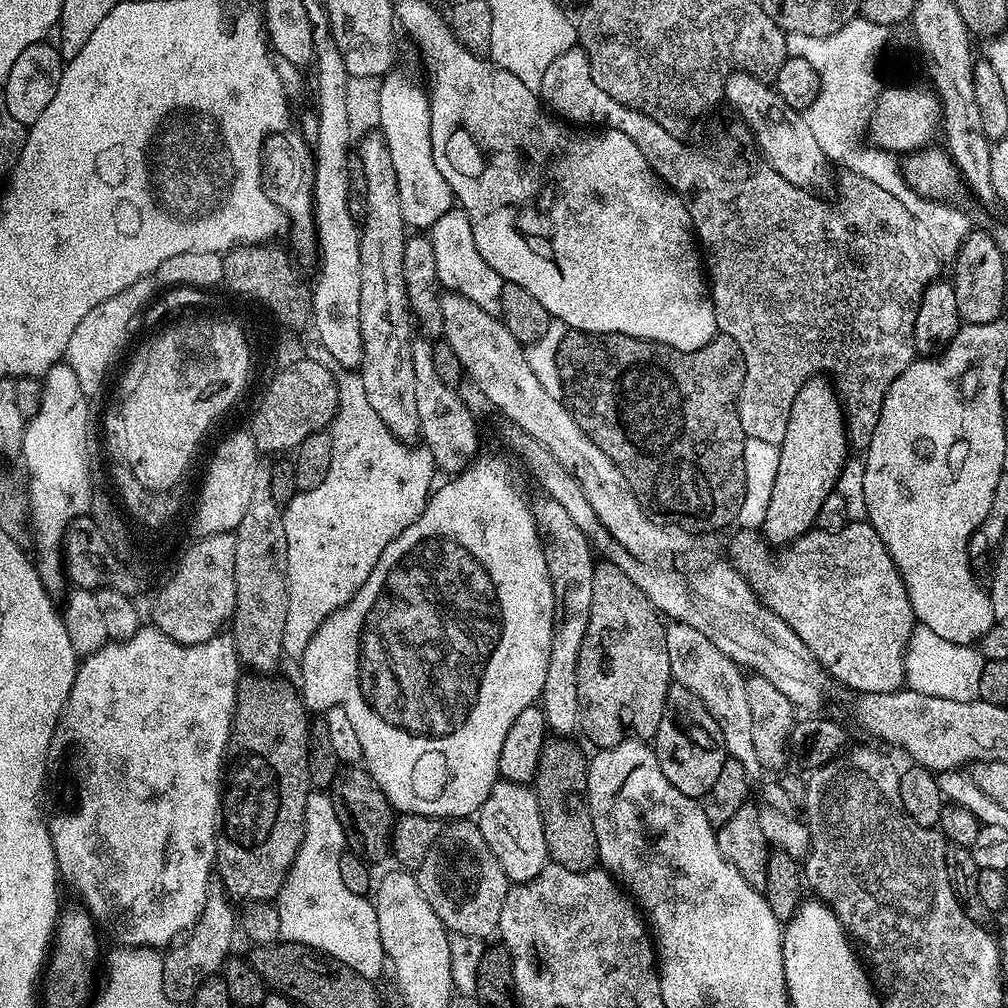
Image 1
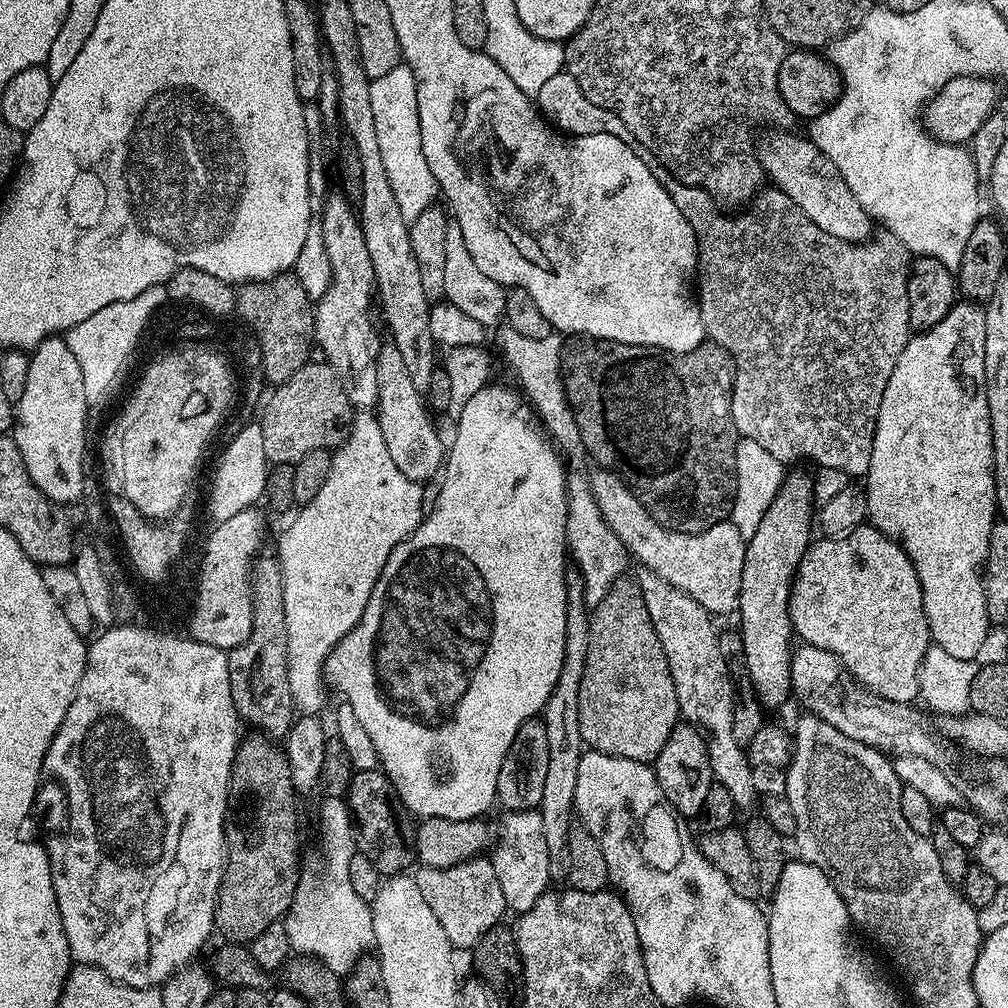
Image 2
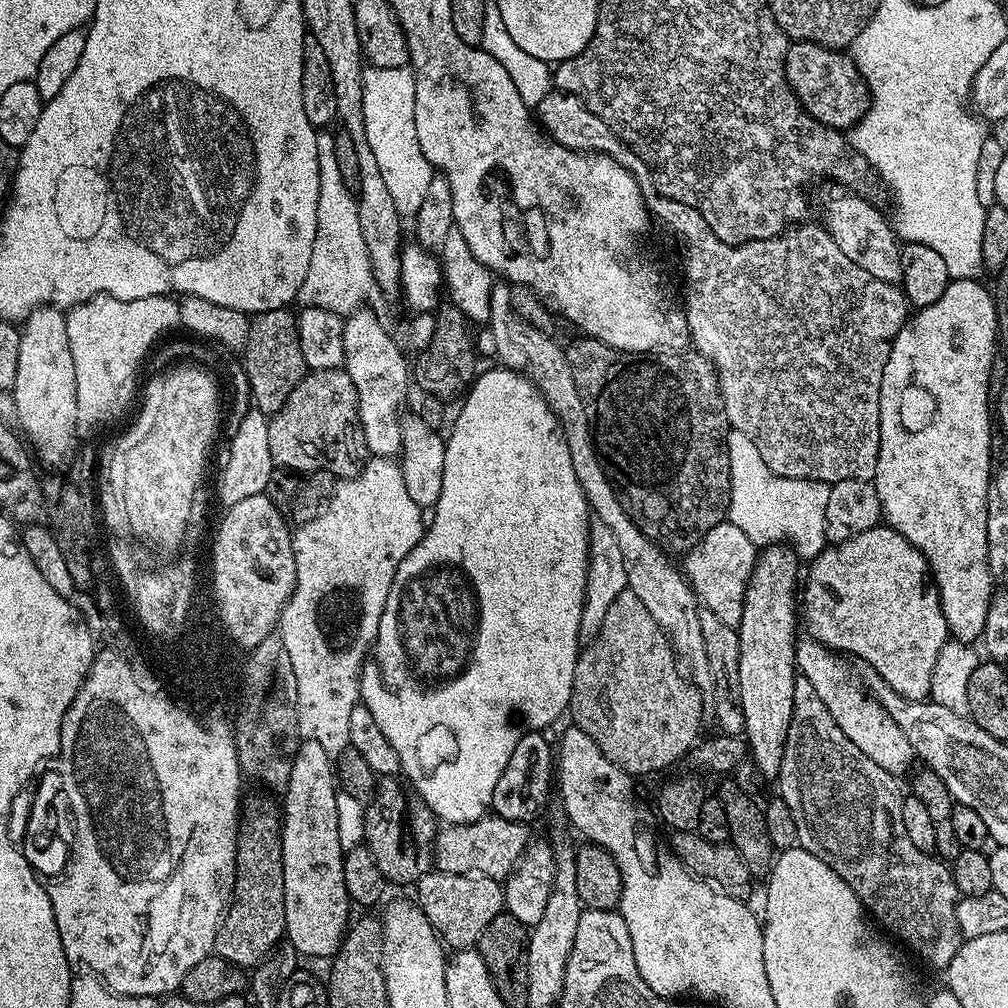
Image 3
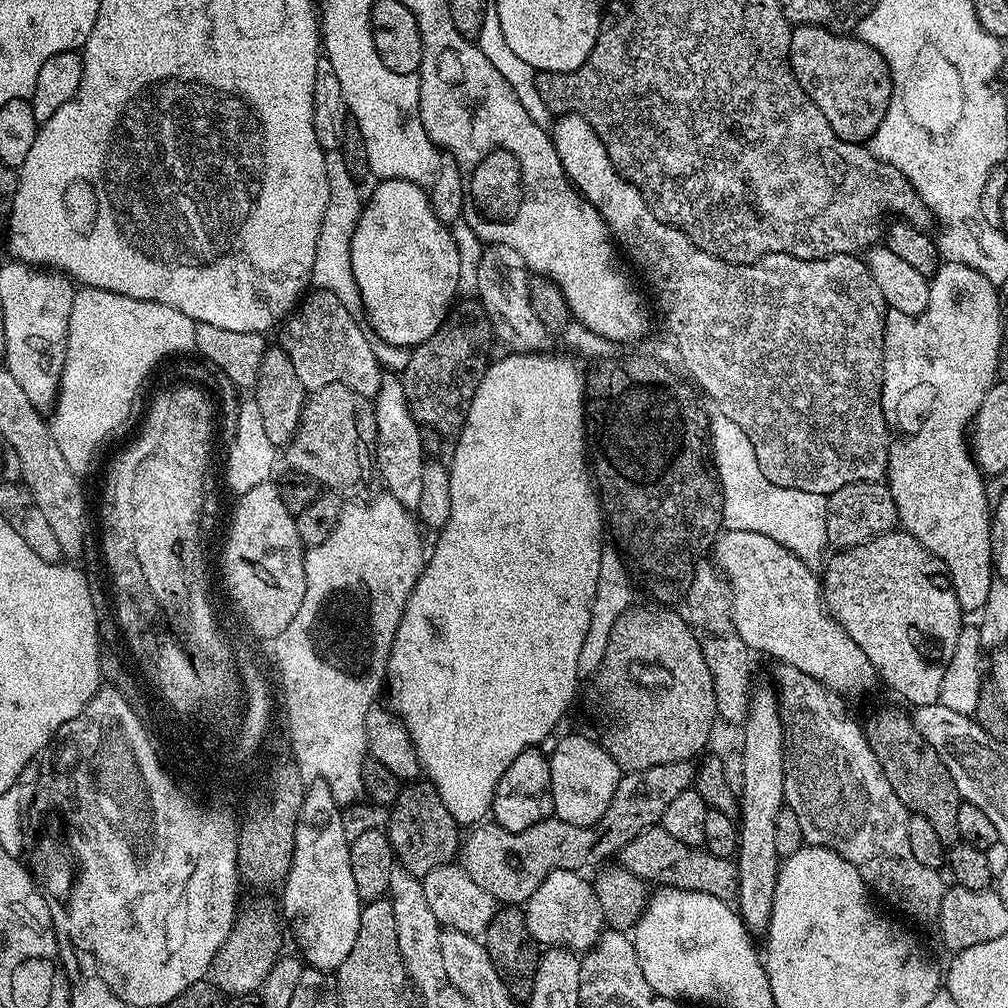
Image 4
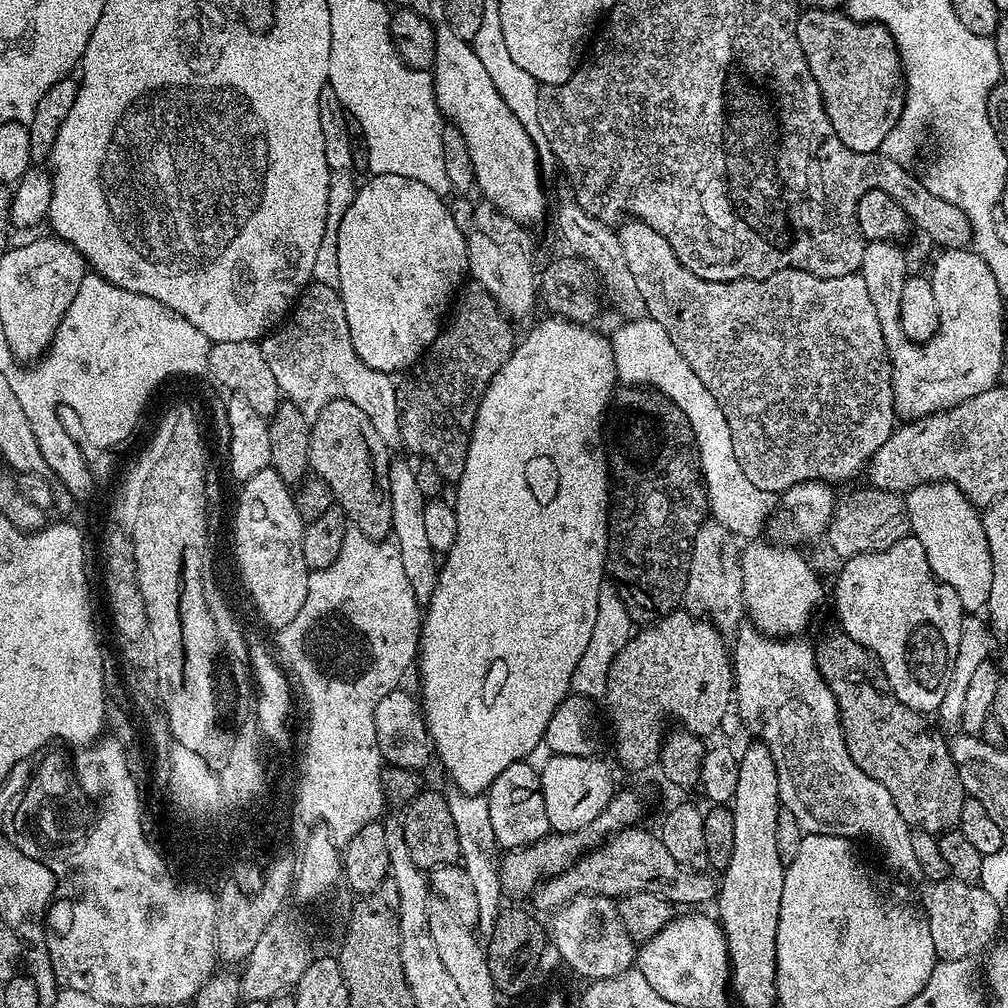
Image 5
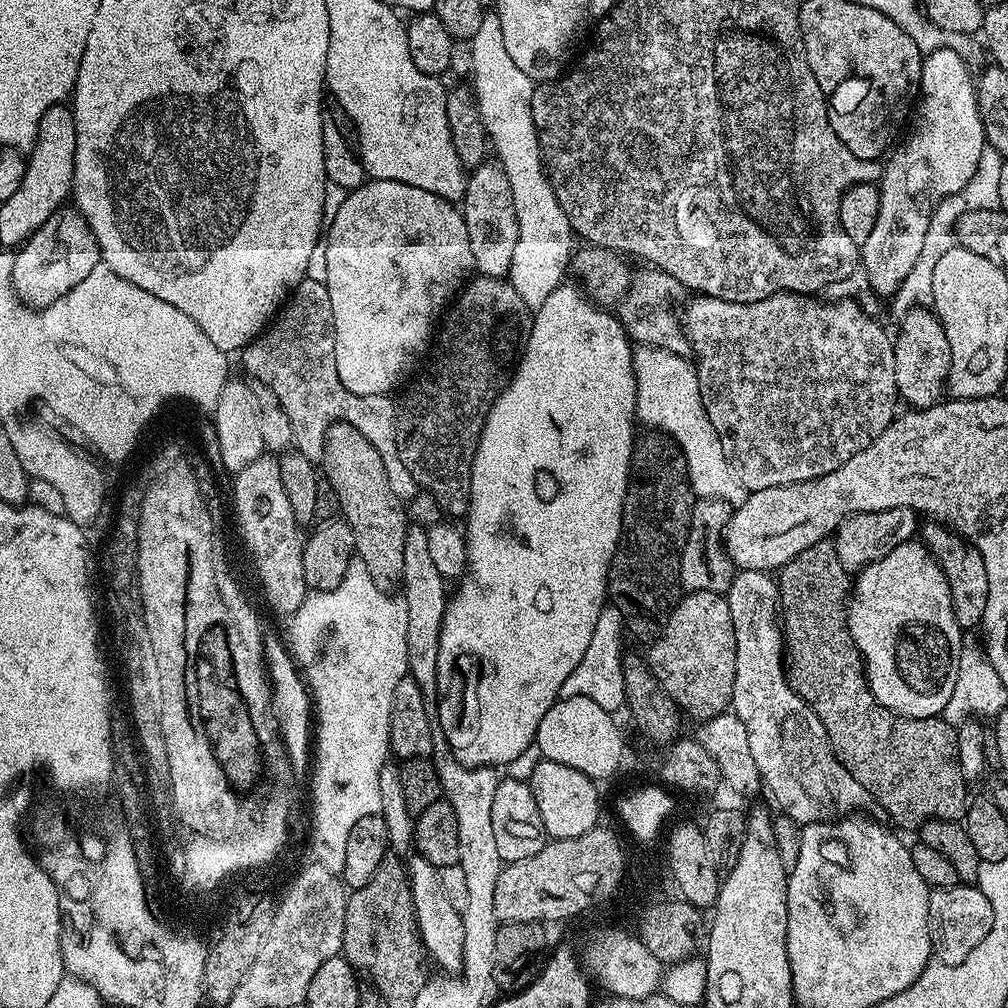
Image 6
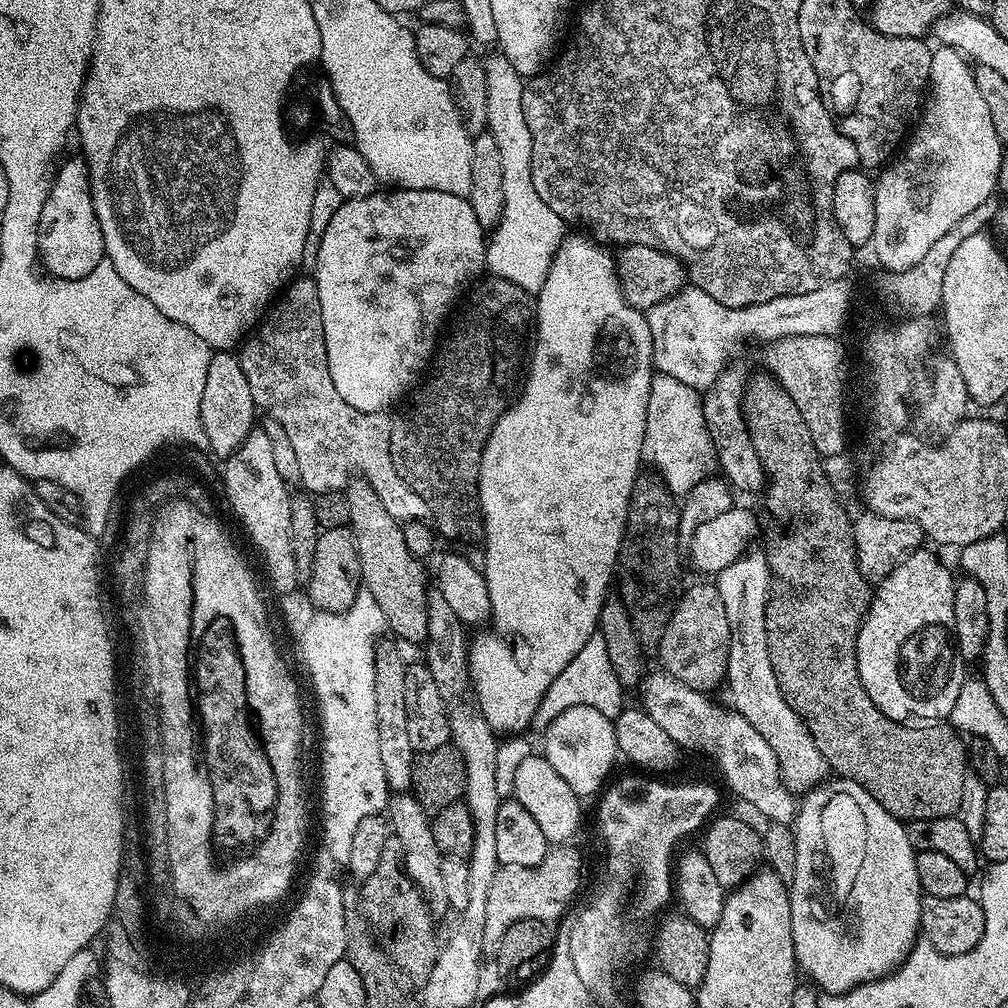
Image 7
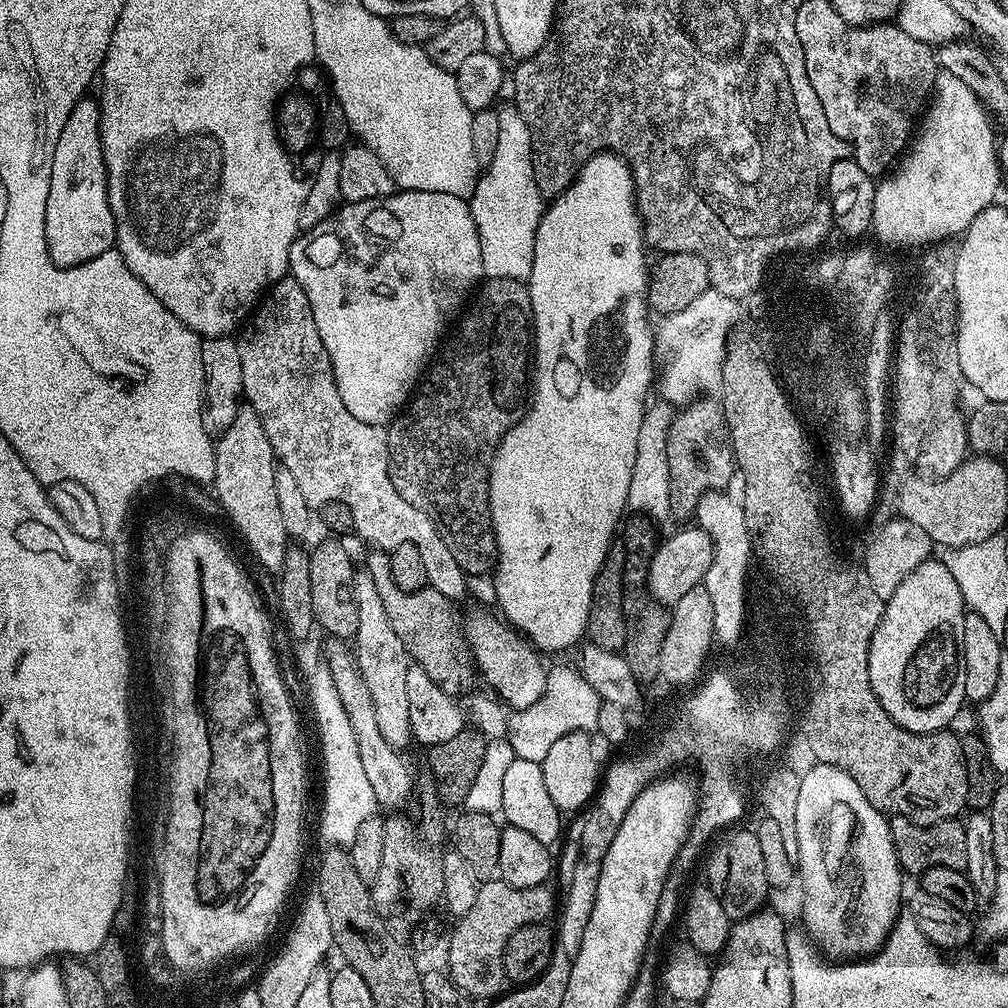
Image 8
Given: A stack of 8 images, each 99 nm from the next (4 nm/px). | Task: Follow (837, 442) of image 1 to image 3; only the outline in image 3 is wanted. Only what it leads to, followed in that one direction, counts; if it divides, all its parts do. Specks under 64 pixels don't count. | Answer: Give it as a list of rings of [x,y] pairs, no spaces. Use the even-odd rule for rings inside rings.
[[[787,543],[769,544],[757,555],[755,570],[748,579],[746,586],[746,594],[744,595],[744,605],[742,606],[742,618],[740,619],[740,656],[734,661],[738,666],[738,686],[740,687],[740,709],[744,715],[744,731],[743,737],[748,740],[748,751],[750,753],[751,763],[756,763],[756,768],[764,776],[779,777],[780,767],[782,766],[782,758],[784,757],[784,747],[786,746],[786,738],[790,730],[790,722],[792,717],[798,711],[798,699],[796,700],[796,680],[798,681],[798,669],[796,666],[796,646],[798,643],[798,635],[796,636],[796,624],[798,628],[798,580],[796,584],[796,575],[802,572],[802,561],[795,547],[789,546]]]

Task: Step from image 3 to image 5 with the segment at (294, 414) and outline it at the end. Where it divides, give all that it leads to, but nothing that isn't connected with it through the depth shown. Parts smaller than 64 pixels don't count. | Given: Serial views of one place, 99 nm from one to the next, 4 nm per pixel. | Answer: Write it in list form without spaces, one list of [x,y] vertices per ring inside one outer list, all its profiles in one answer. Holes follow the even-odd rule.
[[[335,400],[311,421],[309,469],[330,486],[333,501],[344,511],[354,528],[372,540],[383,541],[392,530],[388,489],[389,445],[378,438],[374,422],[349,400]]]

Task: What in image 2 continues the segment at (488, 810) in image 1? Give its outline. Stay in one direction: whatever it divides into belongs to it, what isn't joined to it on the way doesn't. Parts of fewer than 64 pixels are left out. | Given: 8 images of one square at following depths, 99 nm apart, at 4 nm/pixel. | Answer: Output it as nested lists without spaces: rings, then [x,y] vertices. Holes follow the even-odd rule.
[[[538,810],[531,812],[510,812],[505,811],[504,817],[500,820],[500,841],[495,841],[494,847],[490,852],[490,859],[494,866],[494,874],[498,878],[498,886],[502,886],[502,898],[504,899],[505,909],[511,910],[513,913],[519,914],[530,910],[534,906],[534,902],[538,902],[538,898],[543,892],[549,891],[550,858],[546,850],[546,833],[542,830],[542,814]]]

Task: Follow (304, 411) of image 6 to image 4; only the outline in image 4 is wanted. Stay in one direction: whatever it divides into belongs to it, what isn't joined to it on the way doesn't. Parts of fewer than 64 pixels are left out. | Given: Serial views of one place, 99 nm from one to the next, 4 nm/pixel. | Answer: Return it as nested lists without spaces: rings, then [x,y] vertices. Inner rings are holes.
[[[309,291],[296,305],[294,311],[287,317],[286,323],[283,325],[283,328],[285,328],[282,347],[286,355],[289,356],[290,362],[293,363],[295,373],[298,374],[298,379],[302,382],[305,390],[313,393],[322,386],[341,384],[342,386],[350,386],[350,390],[369,398],[374,398],[378,394],[382,379],[382,367],[378,357],[375,356],[373,341],[368,341],[369,333],[367,331],[364,333],[360,329],[359,323],[361,321],[352,316],[346,310],[346,307],[342,306],[342,302],[330,292]]]

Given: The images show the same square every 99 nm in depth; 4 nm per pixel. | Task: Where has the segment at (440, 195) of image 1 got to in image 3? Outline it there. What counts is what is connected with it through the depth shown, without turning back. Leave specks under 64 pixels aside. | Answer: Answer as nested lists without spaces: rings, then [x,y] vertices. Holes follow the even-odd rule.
[[[365,67],[362,78],[362,114],[366,140],[370,142],[370,150],[374,150],[374,159],[378,161],[378,170],[382,170],[382,178],[394,198],[394,206],[398,206],[404,218],[415,217],[434,175],[431,162],[426,154],[422,154],[422,146],[418,146],[418,129],[414,126],[415,97],[416,76],[411,67]]]

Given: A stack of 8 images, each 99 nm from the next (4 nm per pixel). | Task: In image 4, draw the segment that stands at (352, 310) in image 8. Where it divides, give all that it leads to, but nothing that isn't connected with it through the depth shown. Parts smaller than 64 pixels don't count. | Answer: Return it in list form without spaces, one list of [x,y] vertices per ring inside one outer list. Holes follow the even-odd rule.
[[[380,180],[368,196],[350,242],[350,265],[361,294],[363,315],[372,323],[371,331],[394,347],[411,350],[426,342],[442,326],[460,292],[459,252],[452,229],[434,214],[429,193],[405,180]]]

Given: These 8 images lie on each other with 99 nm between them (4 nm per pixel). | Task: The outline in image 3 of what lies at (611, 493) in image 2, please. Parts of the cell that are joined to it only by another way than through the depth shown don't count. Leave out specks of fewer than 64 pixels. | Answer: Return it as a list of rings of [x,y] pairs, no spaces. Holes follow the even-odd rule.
[[[725,522],[714,526],[714,530],[710,530],[683,557],[682,572],[697,600],[725,624],[725,629],[736,630],[740,627],[746,586],[755,570],[757,555],[757,545],[752,544],[750,538],[738,530],[738,526]]]

